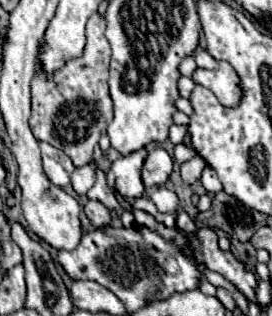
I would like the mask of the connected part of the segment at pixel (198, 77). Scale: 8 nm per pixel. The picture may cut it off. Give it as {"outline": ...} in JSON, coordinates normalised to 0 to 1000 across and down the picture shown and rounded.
{"outline":[[[805,193],[805,212],[783,225],[717,218],[710,256],[776,282],[805,326],[827,339],[879,332],[879,320],[893,313],[893,282],[879,282],[879,237],[864,231],[864,218],[849,218],[849,206],[835,206],[835,193]]]}

